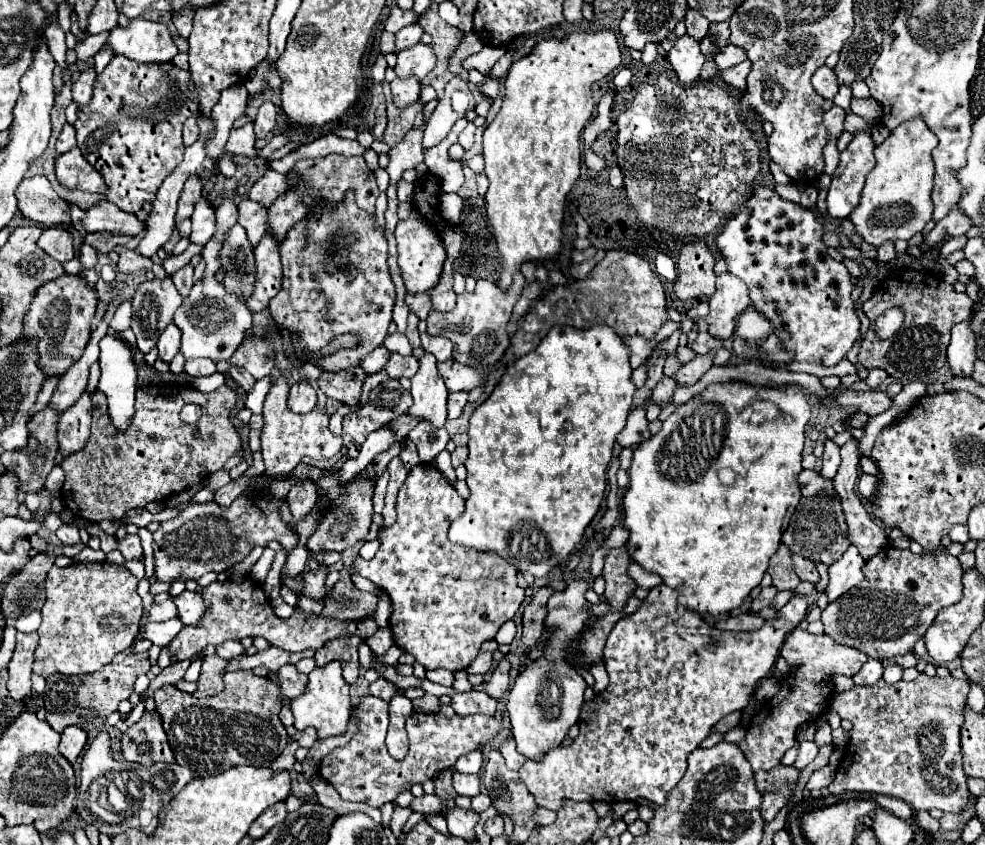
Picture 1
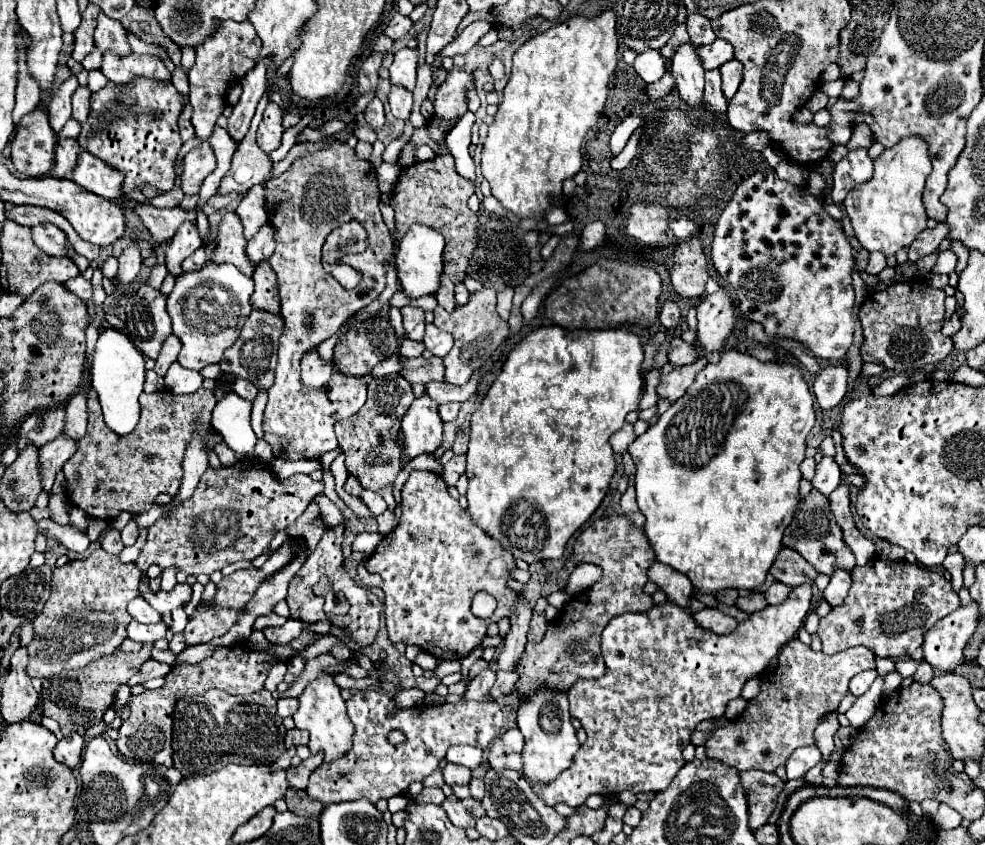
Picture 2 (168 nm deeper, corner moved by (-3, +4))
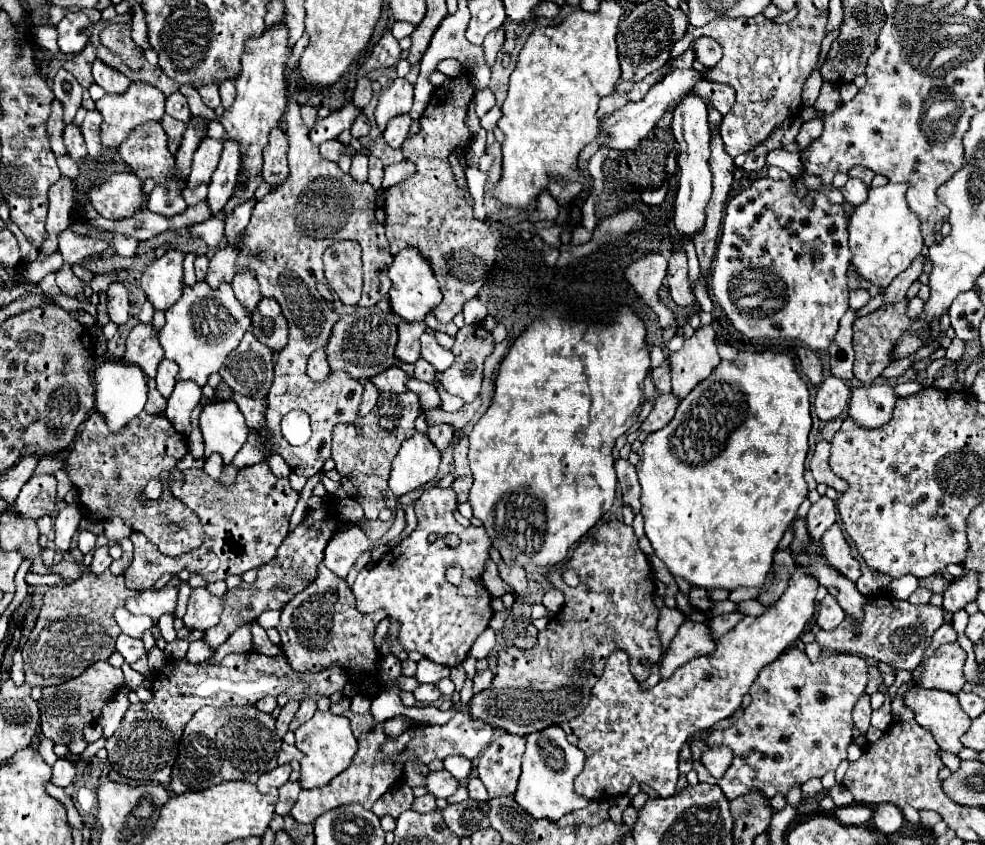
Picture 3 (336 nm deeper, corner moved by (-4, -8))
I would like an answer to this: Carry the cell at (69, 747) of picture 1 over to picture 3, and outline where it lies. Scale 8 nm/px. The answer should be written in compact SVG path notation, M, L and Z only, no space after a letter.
M58 757L58 761L52 765L52 783L58 787L68 787L74 781L76 775L76 767L70 759L66 757Z

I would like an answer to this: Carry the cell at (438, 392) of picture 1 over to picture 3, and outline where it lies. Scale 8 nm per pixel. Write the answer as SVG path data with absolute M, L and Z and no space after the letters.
M416 431L412 437L408 437L392 461L390 489L394 495L402 497L408 491L432 481L438 473L440 459L440 449L430 441L426 433Z

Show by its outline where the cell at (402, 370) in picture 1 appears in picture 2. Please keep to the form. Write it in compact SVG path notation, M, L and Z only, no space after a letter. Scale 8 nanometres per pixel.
M395 353L395 357L389 357L387 361L381 361L379 365L375 365L375 369L371 371L373 377L385 377L385 375L393 375L399 373L399 355Z

